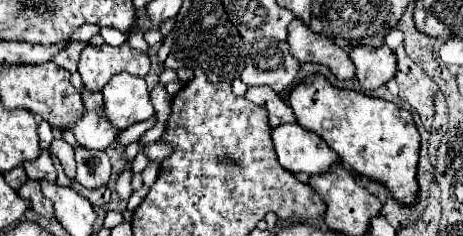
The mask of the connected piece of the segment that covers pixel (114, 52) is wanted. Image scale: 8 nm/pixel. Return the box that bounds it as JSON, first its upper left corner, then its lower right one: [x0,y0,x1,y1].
[79,43,149,91]

